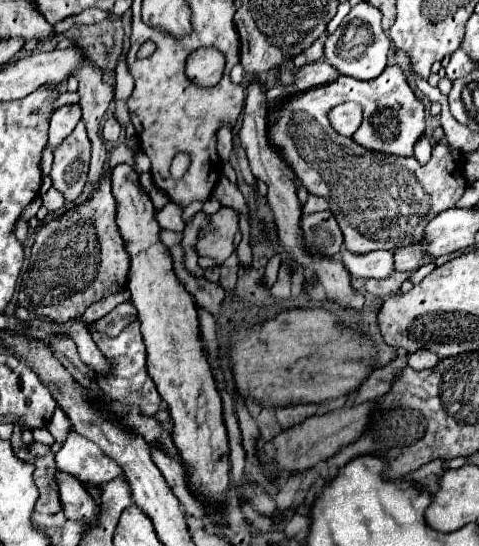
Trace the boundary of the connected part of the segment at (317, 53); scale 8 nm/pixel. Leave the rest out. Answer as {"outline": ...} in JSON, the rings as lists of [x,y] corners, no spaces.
{"outline":[[[321,40],[313,42],[313,46],[309,46],[305,50],[305,54],[299,54],[297,58],[293,58],[293,64],[297,68],[303,68],[303,66],[313,64],[313,62],[319,62],[319,60],[323,60],[323,42]]]}

